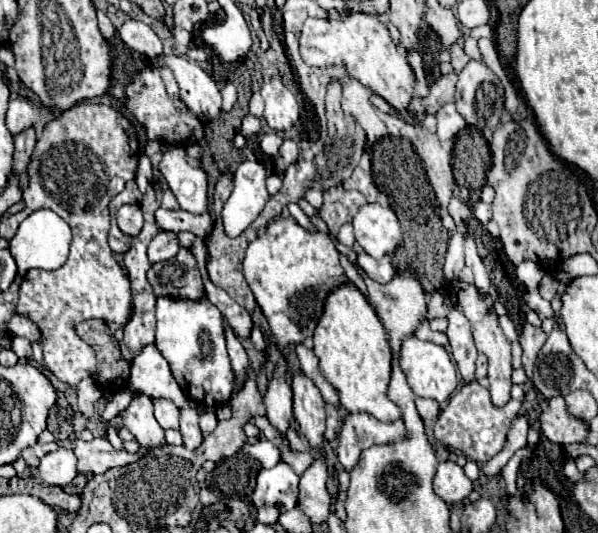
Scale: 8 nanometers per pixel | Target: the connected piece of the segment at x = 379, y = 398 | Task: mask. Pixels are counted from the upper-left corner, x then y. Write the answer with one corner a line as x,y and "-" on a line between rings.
353,284
341,286
329,294
329,298
325,302
325,312
315,328
313,342
315,342
313,352
319,358
319,368
321,368
323,376
327,378
327,382
339,392
341,406
347,412
373,414
379,422
395,422
401,418
401,406
397,406
387,396
387,388
391,382
391,370
393,370
393,352
391,352
389,342
385,338
385,328
383,328
381,320
377,318
375,310
365,300
365,296

